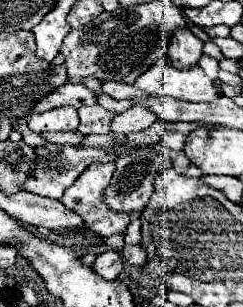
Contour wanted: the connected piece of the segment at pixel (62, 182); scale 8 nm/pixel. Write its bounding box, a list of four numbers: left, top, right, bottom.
[22,145,116,199]

